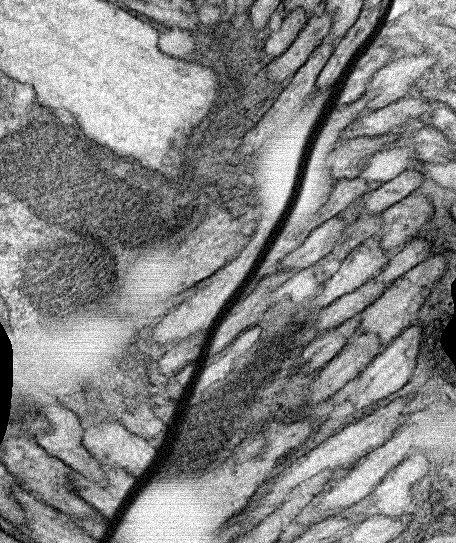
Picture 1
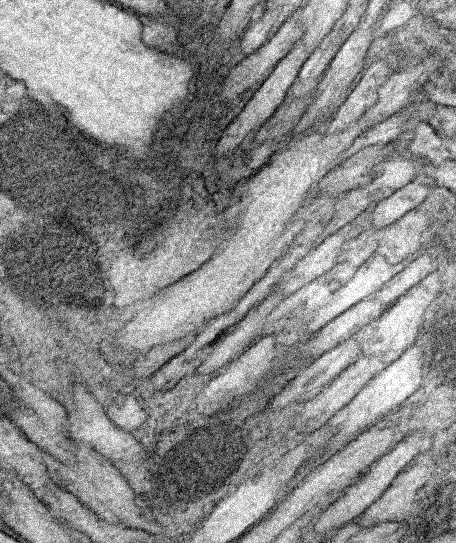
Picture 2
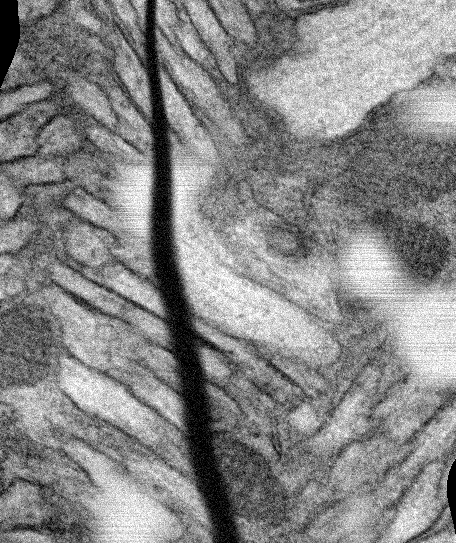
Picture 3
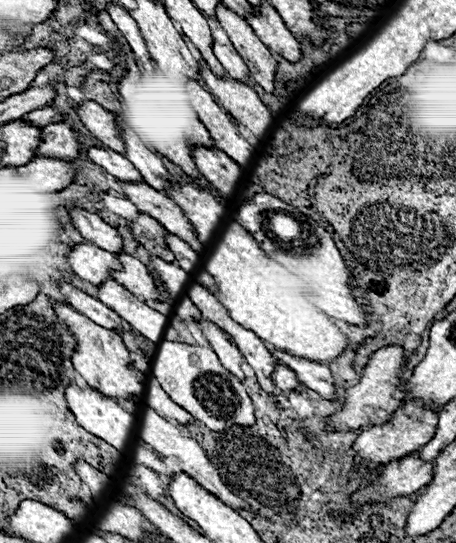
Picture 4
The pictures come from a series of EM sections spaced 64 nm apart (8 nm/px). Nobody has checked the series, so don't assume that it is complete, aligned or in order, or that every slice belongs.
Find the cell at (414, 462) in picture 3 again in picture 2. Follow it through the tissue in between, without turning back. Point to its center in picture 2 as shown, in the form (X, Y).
(14, 452)

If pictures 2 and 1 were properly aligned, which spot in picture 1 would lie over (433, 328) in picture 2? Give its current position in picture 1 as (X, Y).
(419, 321)

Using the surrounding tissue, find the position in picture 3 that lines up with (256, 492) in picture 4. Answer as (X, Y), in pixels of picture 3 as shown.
(241, 507)

